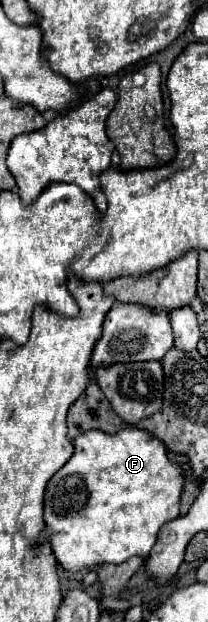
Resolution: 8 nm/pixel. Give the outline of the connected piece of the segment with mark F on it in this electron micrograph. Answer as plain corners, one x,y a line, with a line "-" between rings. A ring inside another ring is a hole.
123,427
113,435
97,429
87,431
75,439
73,457
47,483
43,503
45,531
39,535
39,539
51,545
59,565
71,573
103,563
119,565
133,555
147,557
157,541
161,525
179,517
181,491
181,467
167,459
165,445
147,431
137,427

